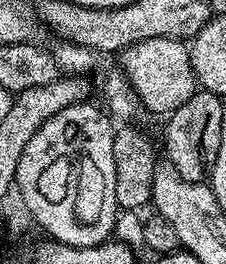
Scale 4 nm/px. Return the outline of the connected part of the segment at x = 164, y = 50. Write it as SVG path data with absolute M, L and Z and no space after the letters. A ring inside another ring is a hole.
M147 38L125 49L120 53L119 60L121 60L120 71L124 72L135 94L139 94L139 98L150 113L168 114L179 110L179 106L183 106L183 102L187 102L187 98L191 98L191 94L199 90L186 41L171 38Z

